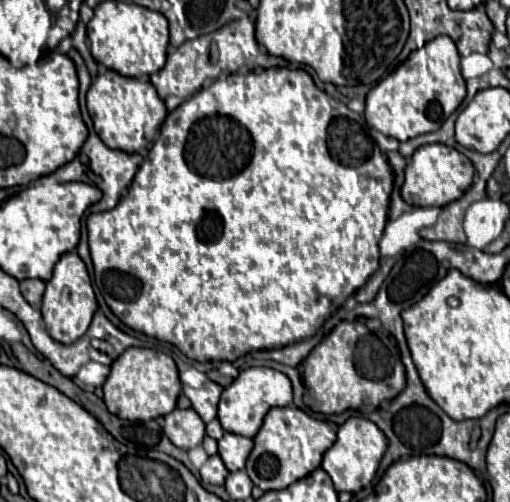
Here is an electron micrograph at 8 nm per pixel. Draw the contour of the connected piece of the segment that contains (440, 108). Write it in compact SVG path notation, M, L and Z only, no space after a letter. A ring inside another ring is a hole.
M438 36L420 50L414 50L408 60L380 80L366 94L368 124L400 142L420 134L436 132L444 120L462 104L466 96L466 82L460 74L460 54L448 36Z

